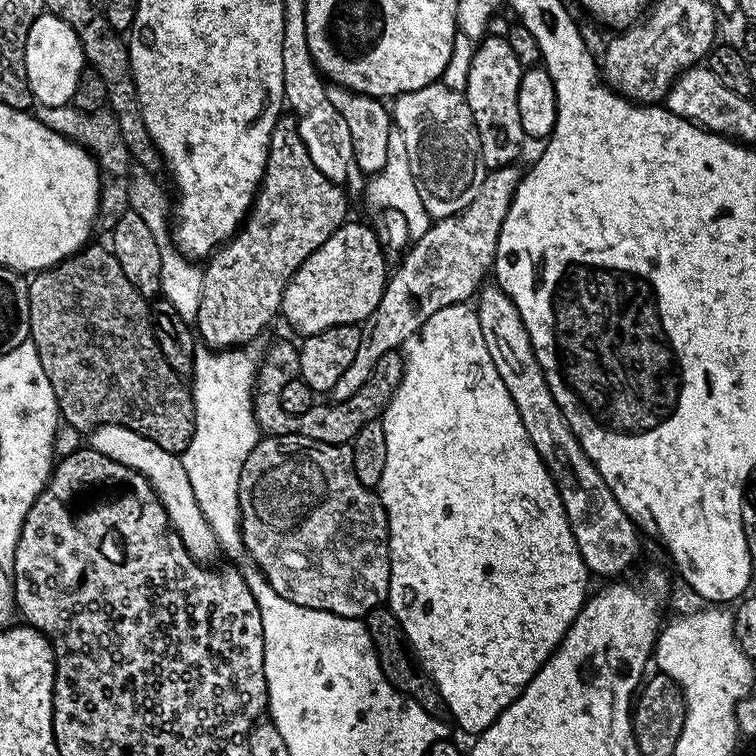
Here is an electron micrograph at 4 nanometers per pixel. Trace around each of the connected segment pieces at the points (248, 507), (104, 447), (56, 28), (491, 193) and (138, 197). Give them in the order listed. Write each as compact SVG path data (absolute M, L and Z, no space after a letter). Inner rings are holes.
M306 434L267 436L257 440L254 450L250 450L238 486L240 533L247 559L260 568L278 595L298 606L354 619L387 605L390 554L386 510L379 495L369 495L358 482L351 447L318 442Z
M104 424L92 430L88 436L88 446L96 453L106 455L106 458L113 458L121 462L128 469L134 469L151 482L156 496L162 502L167 512L168 520L172 528L183 540L183 545L197 563L211 563L217 554L220 554L220 547L217 542L213 528L202 514L198 499L194 497L194 488L190 485L190 478L187 477L186 468L181 462L181 455L163 450L162 446L138 434L137 431L129 430L126 426L114 426Z
M43 14L30 27L29 37L26 38L25 66L33 101L37 105L53 108L72 103L74 86L78 86L78 78L86 67L86 61L74 30L70 30L62 18Z
M516 166L491 169L485 175L478 198L474 198L474 202L470 202L470 206L466 206L456 216L429 223L426 234L422 234L422 238L415 240L407 249L409 252L405 254L400 269L396 273L393 271L387 277L387 284L377 309L367 318L354 362L350 362L346 374L342 374L342 378L338 378L338 382L334 382L330 393L333 401L350 399L358 390L358 386L362 386L362 382L366 382L370 378L378 358L382 358L382 354L387 352L395 352L403 346L424 325L426 318L430 318L430 314L451 304L463 304L471 301L479 293L486 280L484 275L487 272L489 275L496 263L498 234L502 230L502 222L506 222L506 210L510 210L510 202L514 198L516 187L520 184L522 172L521 169L518 169L519 167Z
M133 167L132 174L132 198L130 210L141 219L144 219L146 226L152 231L154 239L157 240L162 257L162 274L160 275L160 290L163 299L168 300L174 310L189 323L195 323L197 306L201 294L201 282L203 280L203 269L187 257L184 257L179 249L172 245L170 212L164 209L164 188L156 181L157 177L145 168ZM168 216L168 218L167 218ZM194 264L197 264L194 265Z

